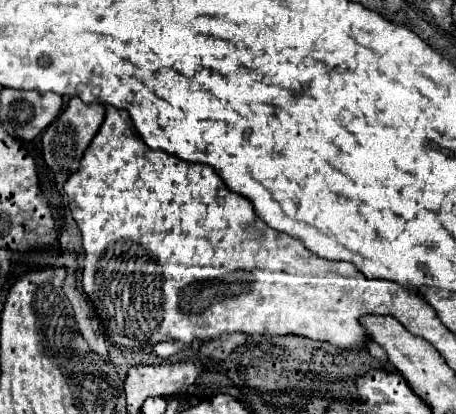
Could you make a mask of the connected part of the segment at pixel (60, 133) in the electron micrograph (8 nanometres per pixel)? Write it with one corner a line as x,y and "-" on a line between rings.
71,98
67,108
43,132
41,142
43,142
43,158
45,158
47,166
53,172
73,174
79,166
79,160
81,160
85,148
97,134
103,118
105,118
105,108
101,104
85,104
85,102
81,102
81,98

